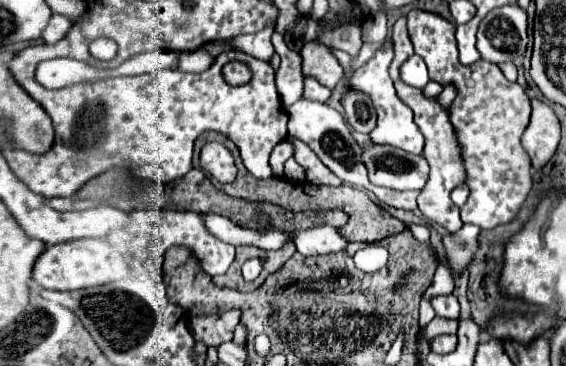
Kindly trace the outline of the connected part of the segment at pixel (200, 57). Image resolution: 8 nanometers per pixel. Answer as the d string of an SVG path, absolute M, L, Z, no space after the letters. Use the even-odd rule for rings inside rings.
M194 50L194 52L182 52L178 58L178 68L182 72L202 72L212 64L212 56L206 54L206 50Z

